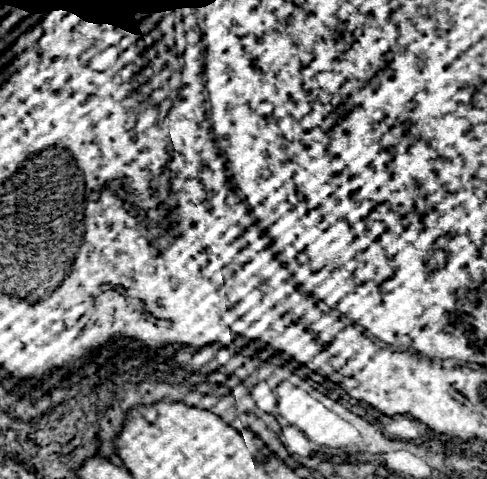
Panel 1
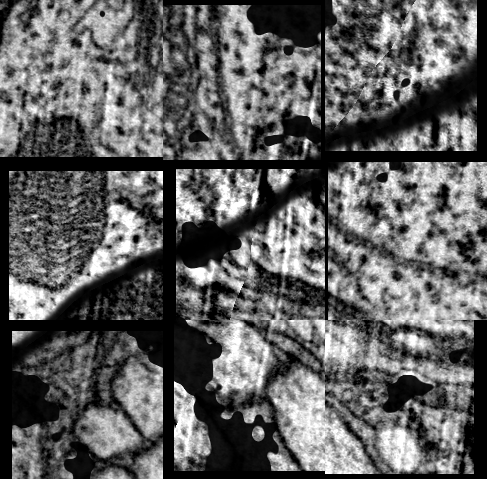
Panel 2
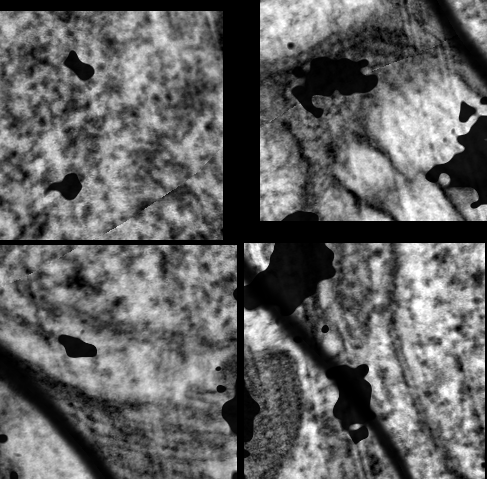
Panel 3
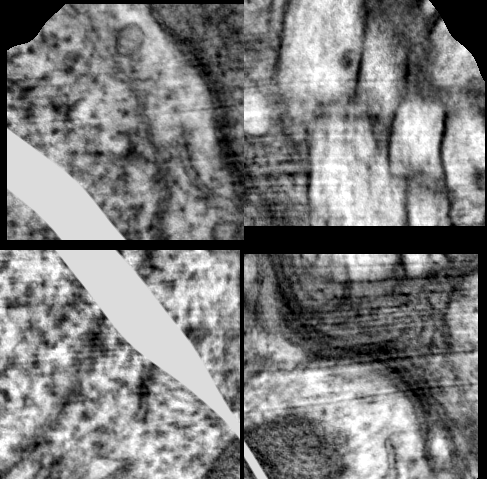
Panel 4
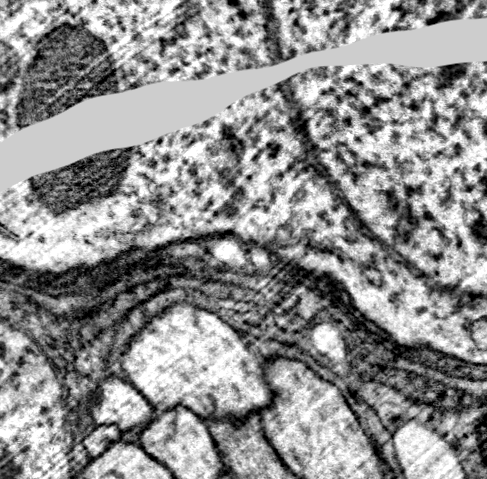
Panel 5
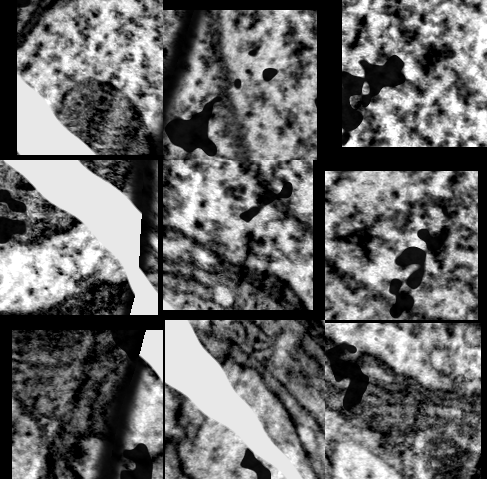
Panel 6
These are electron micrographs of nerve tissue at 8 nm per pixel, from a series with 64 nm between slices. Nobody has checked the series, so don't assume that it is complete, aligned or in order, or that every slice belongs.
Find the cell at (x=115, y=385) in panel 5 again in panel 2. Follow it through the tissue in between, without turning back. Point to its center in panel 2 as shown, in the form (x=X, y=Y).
(x=108, y=434)

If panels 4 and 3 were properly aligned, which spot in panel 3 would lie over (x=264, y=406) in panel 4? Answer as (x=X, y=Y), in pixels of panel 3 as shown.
(x=297, y=464)

